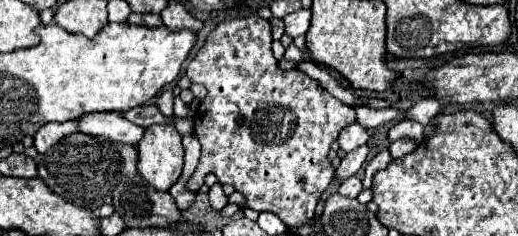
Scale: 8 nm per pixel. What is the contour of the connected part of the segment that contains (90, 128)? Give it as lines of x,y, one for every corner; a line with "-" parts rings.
89,113
77,119
77,131
129,145
137,145
145,133
143,127
129,123
121,113

